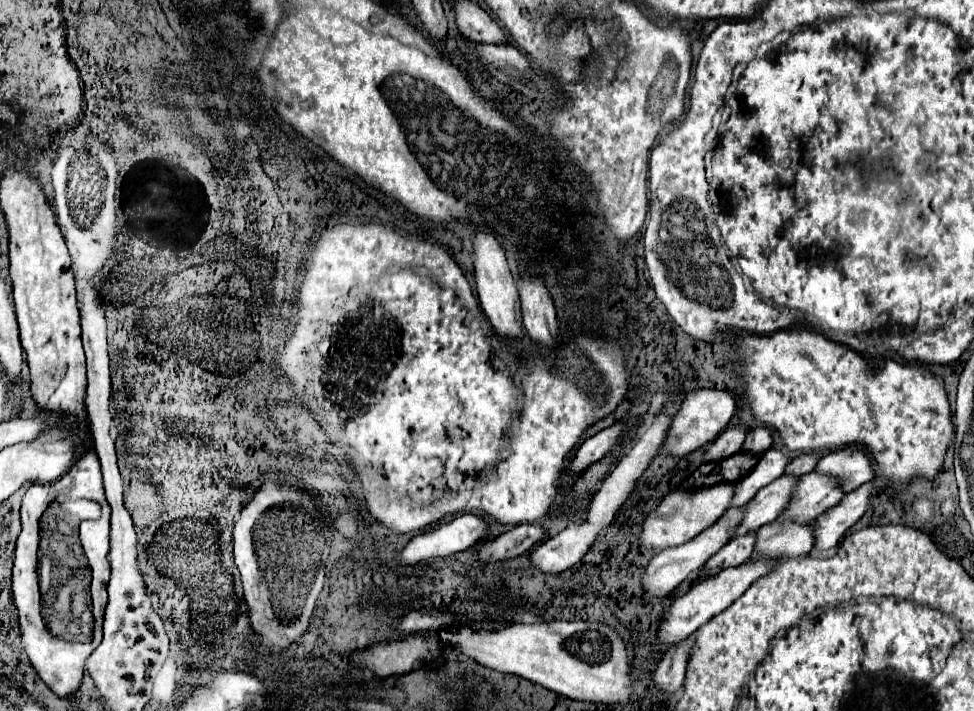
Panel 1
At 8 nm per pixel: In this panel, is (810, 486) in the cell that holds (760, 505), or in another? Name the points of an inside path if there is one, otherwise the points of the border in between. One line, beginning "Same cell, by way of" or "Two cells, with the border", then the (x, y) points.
Two cells, with the border (780, 519), (780, 515), (785, 513), (785, 510), (792, 503), (795, 489), (800, 483), (799, 476)

